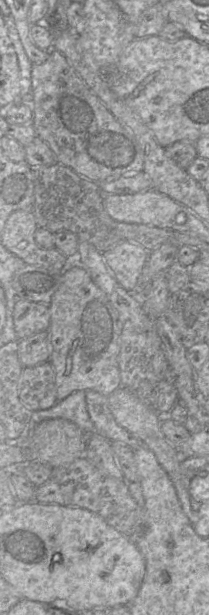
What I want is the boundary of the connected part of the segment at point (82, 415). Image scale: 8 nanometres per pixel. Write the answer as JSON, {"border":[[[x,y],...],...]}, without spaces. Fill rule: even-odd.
{"border":[[[76,391],[58,401],[53,407],[33,412],[33,423],[49,418],[61,418],[73,422],[87,434],[94,433],[94,424],[90,419],[85,399],[85,391]]]}

